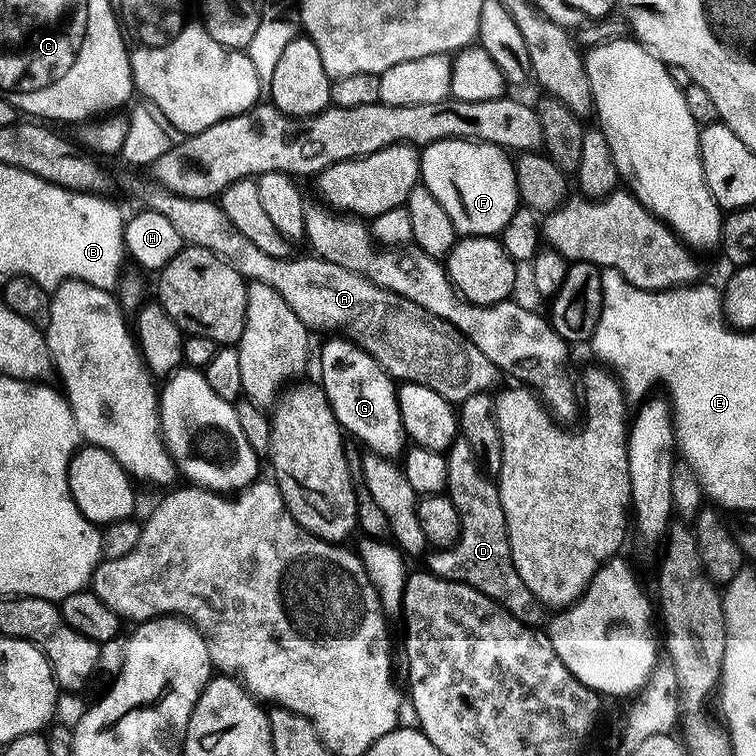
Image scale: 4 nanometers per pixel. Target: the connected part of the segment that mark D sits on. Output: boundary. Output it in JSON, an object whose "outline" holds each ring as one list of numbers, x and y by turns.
{"outline":[[457,439,456,445,446,455,450,466,446,495,450,502,454,502,454,510,458,510,460,537,453,548,433,551,427,557,427,571,443,580,465,584,486,594,486,598,498,602,498,606,518,618,518,622,539,629,545,623,546,609,541,600,534,598,534,590,522,582,518,566,514,566,510,530,506,522,506,510,502,510,499,483,480,467,480,459,474,450,470,450,470,442]]}

